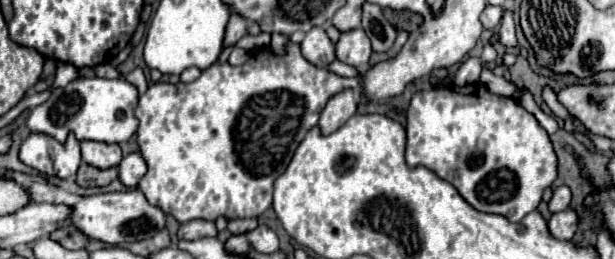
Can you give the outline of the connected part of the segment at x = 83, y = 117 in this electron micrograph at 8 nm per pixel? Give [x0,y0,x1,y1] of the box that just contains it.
[26,77,138,143]

